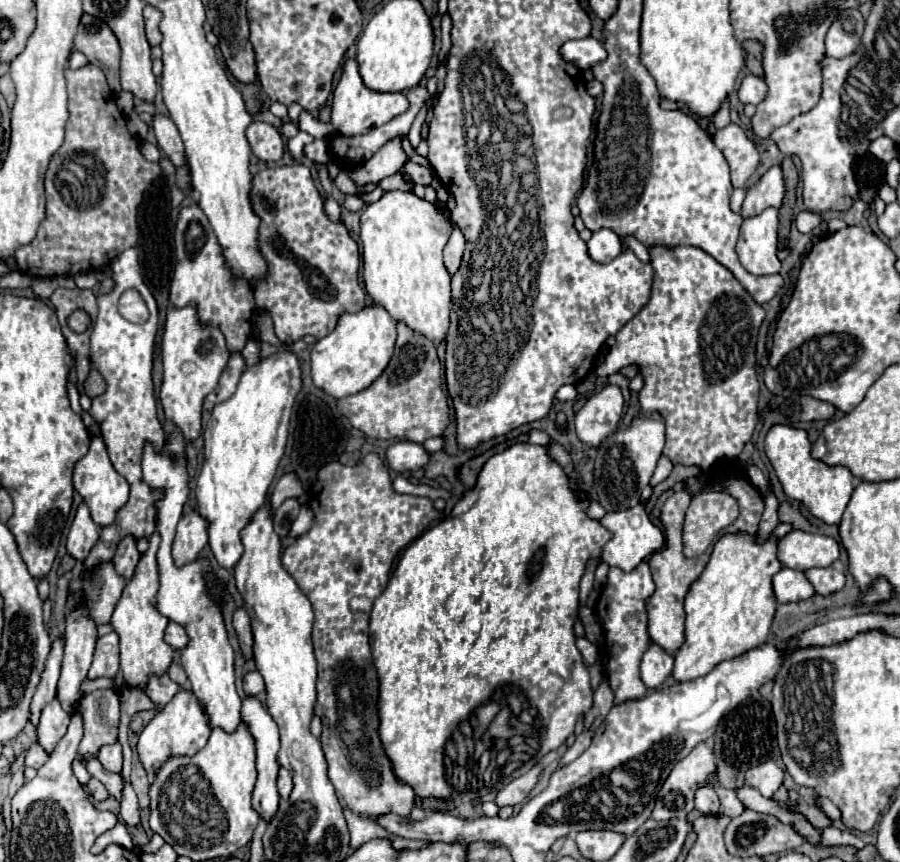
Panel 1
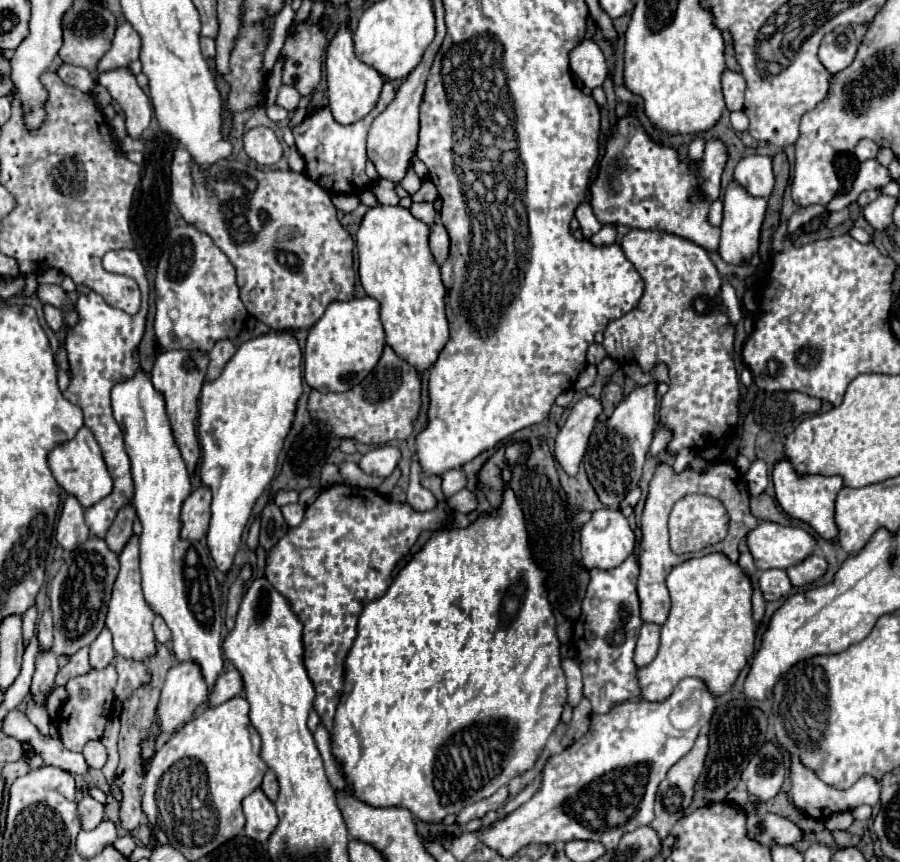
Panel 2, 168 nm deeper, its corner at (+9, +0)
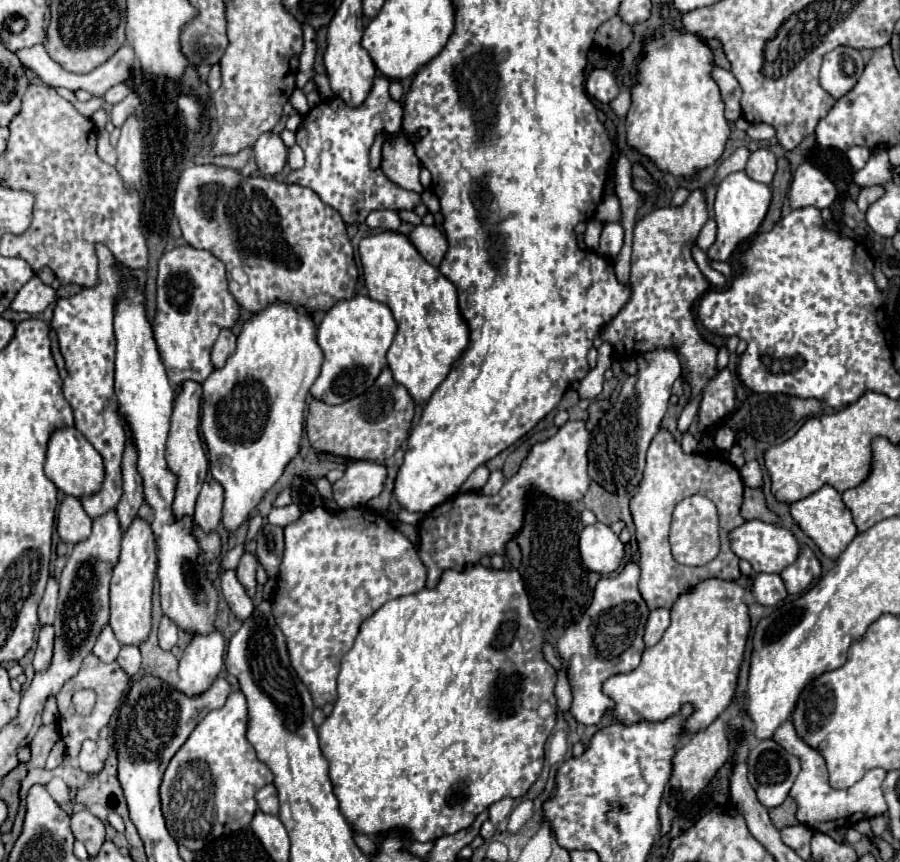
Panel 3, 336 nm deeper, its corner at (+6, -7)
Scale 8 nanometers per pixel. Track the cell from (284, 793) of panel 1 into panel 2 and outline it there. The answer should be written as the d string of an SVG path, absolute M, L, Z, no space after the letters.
M267 770L267 772L265 772L265 778L263 778L263 782L261 782L261 788L263 788L265 796L267 796L271 802L277 800L277 796L279 796L279 784L277 784L277 776L275 776L273 770Z

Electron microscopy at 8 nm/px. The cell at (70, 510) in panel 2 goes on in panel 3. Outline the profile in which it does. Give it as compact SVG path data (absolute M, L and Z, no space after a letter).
M64 497L60 503L56 531L66 543L80 543L80 539L86 539L90 535L92 519L82 509L78 497Z

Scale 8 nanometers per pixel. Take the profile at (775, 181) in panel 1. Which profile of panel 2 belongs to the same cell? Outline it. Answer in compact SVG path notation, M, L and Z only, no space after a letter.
M747 156L735 168L735 180L751 196L769 198L775 178L769 156Z

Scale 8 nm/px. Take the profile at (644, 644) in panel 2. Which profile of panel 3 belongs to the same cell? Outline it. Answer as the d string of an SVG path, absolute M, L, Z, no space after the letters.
M652 609L648 623L646 623L646 633L644 633L644 643L650 647L652 643L658 643L662 633L668 629L670 625L670 609Z

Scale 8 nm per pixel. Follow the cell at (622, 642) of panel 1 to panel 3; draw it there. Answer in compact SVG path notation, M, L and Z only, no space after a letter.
M628 563L620 573L612 577L602 577L592 593L592 603L582 615L580 623L566 629L558 639L558 653L564 659L568 683L572 689L570 713L578 723L596 725L606 711L612 709L612 699L602 693L604 679L632 671L636 663L640 663L640 655L644 651L644 625L648 619L648 607L638 591L640 567L636 563Z

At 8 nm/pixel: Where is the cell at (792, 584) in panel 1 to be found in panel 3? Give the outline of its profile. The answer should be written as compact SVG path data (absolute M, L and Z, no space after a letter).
M754 573L752 575L752 597L760 605L776 605L786 597L786 587L780 579L780 575L768 575L768 573Z

